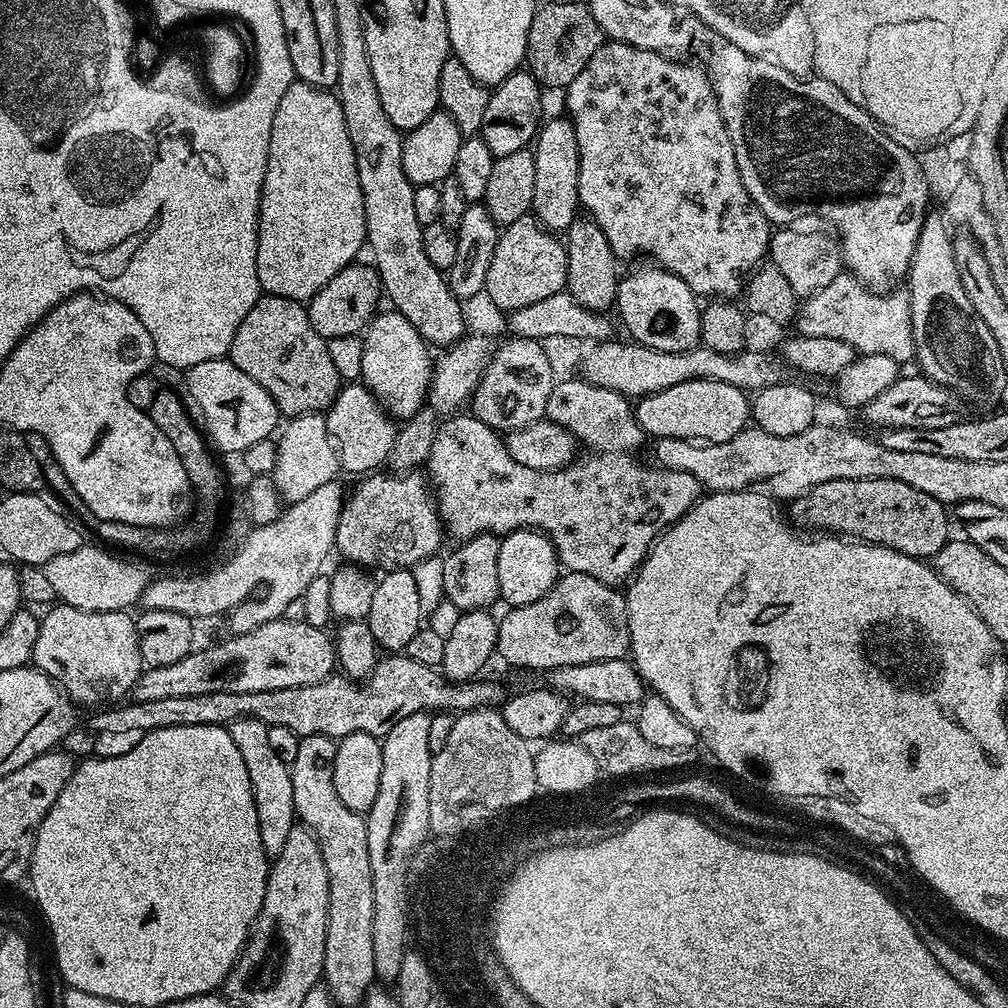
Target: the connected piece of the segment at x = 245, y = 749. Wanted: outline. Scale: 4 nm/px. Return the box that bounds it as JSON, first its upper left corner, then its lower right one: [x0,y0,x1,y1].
[227,716,298,858]

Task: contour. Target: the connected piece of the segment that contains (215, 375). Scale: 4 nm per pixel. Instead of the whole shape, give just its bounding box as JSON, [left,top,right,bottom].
[182,358,282,454]

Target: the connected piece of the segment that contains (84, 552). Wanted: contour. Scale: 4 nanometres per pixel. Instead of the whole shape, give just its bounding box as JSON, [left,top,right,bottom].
[43,543,150,612]

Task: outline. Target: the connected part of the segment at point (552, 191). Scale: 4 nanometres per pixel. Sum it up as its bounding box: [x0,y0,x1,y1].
[531,119,581,234]

